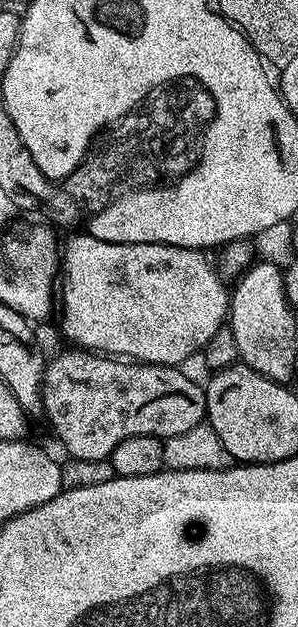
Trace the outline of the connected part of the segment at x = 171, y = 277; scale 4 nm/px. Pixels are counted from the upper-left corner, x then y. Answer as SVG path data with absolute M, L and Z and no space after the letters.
M89 233L74 235L65 240L60 251L60 311L62 307L62 335L67 344L84 351L97 351L111 357L121 357L127 361L139 363L159 363L165 367L178 367L185 359L194 354L205 352L208 341L216 337L216 333L227 322L230 314L230 291L225 287L223 276L213 262L205 259L201 250L192 247L177 247L163 243L109 243L92 237Z

